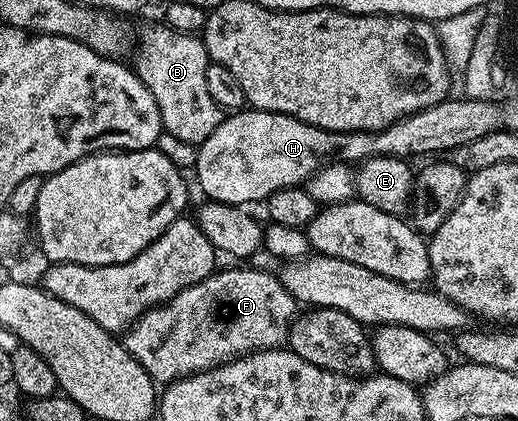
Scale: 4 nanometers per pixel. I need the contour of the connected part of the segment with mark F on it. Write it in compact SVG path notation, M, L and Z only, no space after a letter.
M222 269L201 279L201 283L193 283L193 287L185 287L185 291L173 295L173 299L164 305L146 309L139 320L126 330L127 350L157 383L180 381L222 362L244 357L256 349L278 349L286 342L287 330L297 316L297 302L295 296L279 282L278 276L263 269Z

